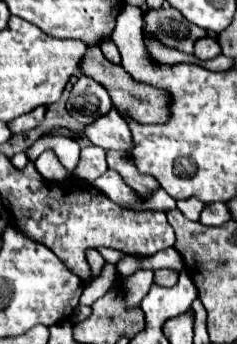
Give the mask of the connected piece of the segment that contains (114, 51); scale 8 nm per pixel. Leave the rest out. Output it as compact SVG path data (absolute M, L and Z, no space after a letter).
M111 39L105 40L105 42L101 42L100 48L107 60L113 62L114 64L120 64L120 53Z

